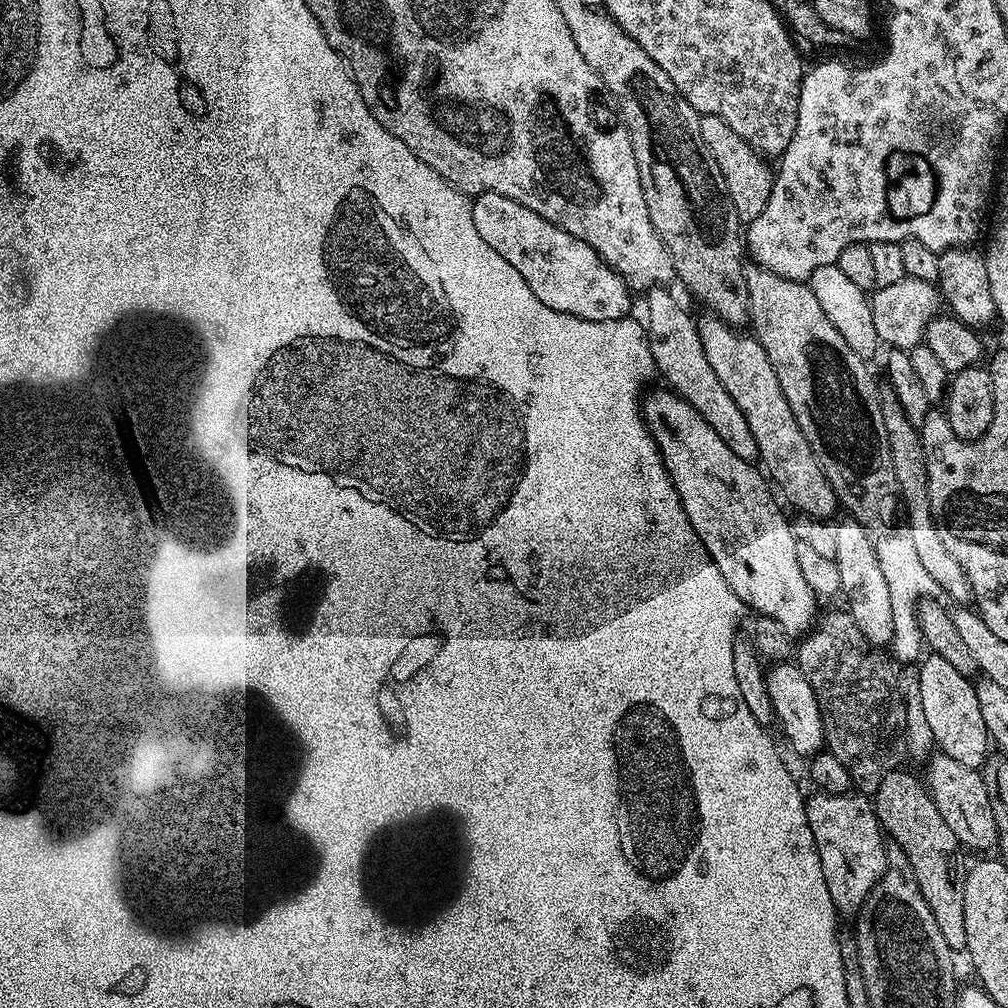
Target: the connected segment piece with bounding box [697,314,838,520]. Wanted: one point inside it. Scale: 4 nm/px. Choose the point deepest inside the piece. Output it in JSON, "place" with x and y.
{"place":[741,364]}

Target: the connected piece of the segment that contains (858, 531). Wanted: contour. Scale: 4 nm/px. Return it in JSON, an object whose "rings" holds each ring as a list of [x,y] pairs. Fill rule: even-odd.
{"rings":[[[851,518],[837,519],[832,524],[836,545],[835,562],[838,574],[842,574],[842,600],[845,600],[847,611],[852,613],[854,622],[858,622],[858,630],[866,634],[871,644],[888,646],[894,634],[894,609],[890,607],[890,586],[886,586],[886,578],[882,574],[882,565],[878,563],[876,545],[869,529]]]}

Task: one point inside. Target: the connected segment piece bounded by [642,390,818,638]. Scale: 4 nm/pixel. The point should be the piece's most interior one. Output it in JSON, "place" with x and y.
{"place":[730,503]}

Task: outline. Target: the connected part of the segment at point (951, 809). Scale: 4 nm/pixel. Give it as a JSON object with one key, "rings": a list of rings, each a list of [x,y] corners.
{"rings":[[[936,754],[927,761],[928,776],[926,783],[928,792],[934,798],[934,806],[938,806],[938,814],[954,830],[965,849],[977,848],[984,854],[987,848],[997,847],[1000,835],[998,826],[994,826],[994,813],[990,810],[990,798],[986,794],[986,782],[977,769],[962,766],[962,762],[954,762],[954,758]]]}

